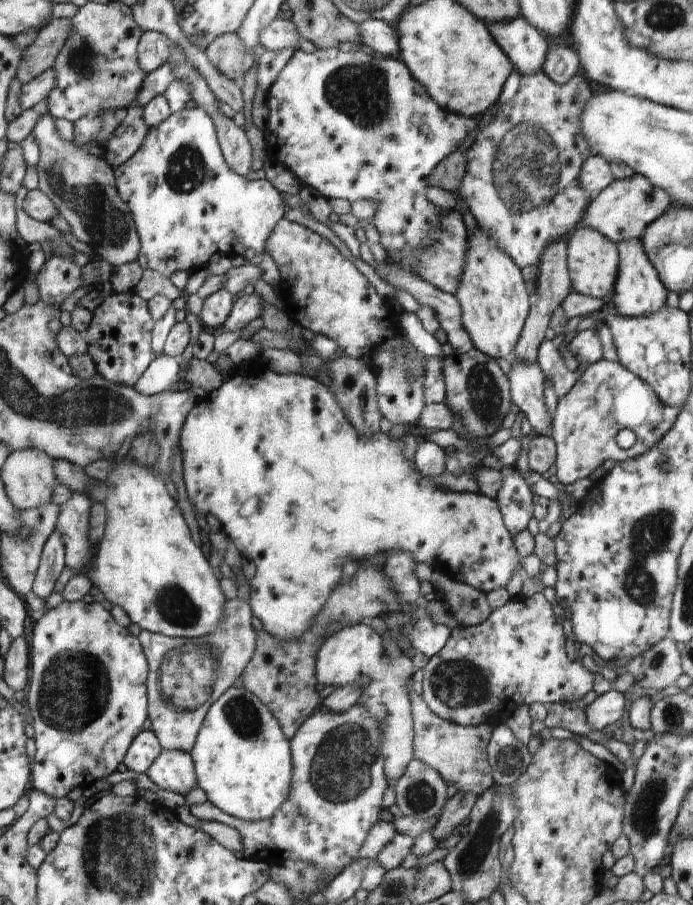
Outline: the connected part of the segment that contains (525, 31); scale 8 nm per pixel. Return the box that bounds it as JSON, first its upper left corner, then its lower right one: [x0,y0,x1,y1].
[486,15,549,75]

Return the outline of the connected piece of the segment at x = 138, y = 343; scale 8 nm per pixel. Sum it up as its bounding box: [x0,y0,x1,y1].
[84,292,155,387]

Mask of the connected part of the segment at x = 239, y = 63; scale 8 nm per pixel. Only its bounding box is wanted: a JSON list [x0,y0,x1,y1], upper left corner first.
[205,33,254,83]

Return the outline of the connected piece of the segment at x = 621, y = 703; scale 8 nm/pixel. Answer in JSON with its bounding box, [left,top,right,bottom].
[585,689,626,731]

